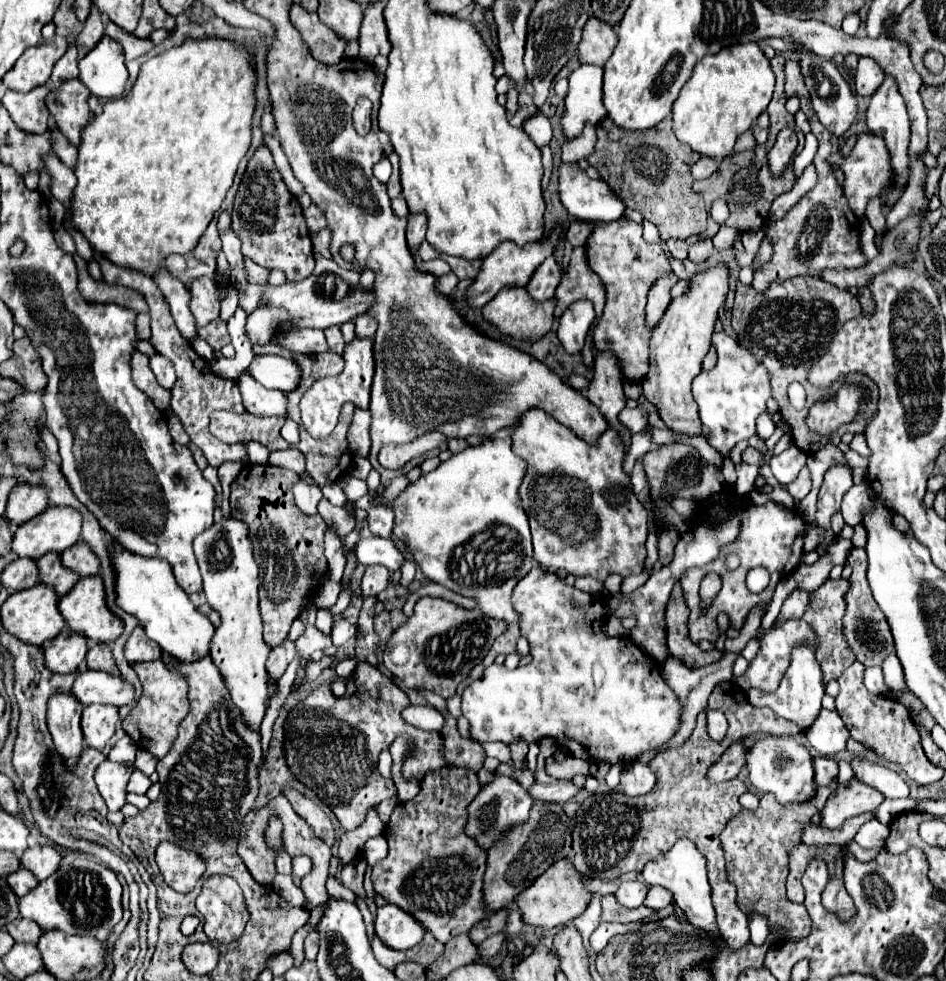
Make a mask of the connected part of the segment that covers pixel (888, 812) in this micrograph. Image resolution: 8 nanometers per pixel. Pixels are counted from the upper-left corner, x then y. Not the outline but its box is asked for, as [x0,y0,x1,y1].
[875,798,915,824]

